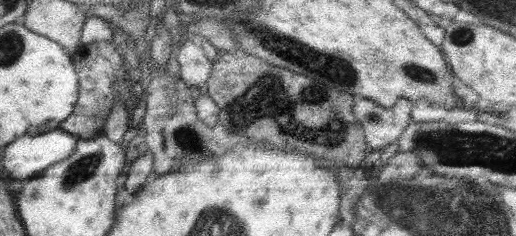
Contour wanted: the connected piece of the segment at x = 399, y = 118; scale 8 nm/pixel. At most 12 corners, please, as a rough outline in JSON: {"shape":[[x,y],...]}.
{"shape":[[362,97],[352,111],[368,148],[398,141],[412,121],[413,102],[389,108]]}

